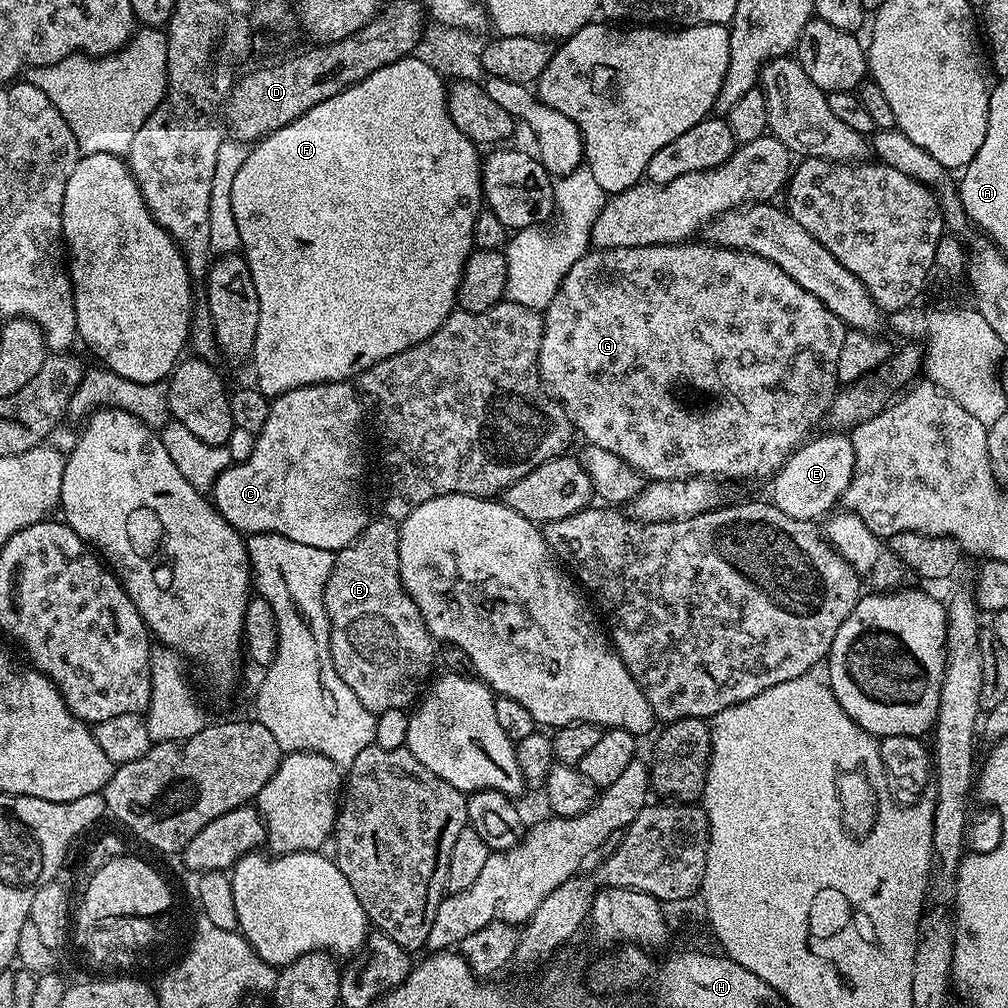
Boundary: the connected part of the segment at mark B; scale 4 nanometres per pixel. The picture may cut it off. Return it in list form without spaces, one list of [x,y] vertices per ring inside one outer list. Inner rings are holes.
[[[387,518],[379,519],[368,523],[364,535],[358,537],[349,548],[335,553],[336,565],[324,591],[328,642],[334,670],[338,670],[338,678],[342,678],[342,682],[346,682],[346,686],[358,694],[362,706],[374,714],[395,708],[407,709],[417,699],[416,691],[420,683],[431,674],[432,663],[435,665],[438,660],[437,645],[400,582],[399,527]]]

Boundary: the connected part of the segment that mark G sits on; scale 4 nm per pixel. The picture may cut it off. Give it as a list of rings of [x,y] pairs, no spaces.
[[[677,242],[674,244],[651,244],[650,246],[642,246],[641,248],[606,248],[603,250],[589,251],[588,255],[583,256],[578,262],[574,262],[574,266],[570,266],[570,274],[566,274],[566,278],[562,278],[562,282],[558,286],[558,290],[554,294],[554,298],[548,303],[548,307],[543,309],[544,329],[542,330],[542,342],[538,350],[538,362],[536,363],[536,371],[539,379],[542,381],[543,387],[550,391],[551,399],[570,417],[575,431],[580,432],[589,441],[589,445],[605,448],[622,457],[622,459],[635,468],[637,472],[643,474],[650,480],[683,480],[691,476],[715,476],[721,474],[724,478],[764,478],[771,477],[780,469],[788,458],[789,454],[809,435],[807,434],[810,424],[816,419],[822,420],[827,415],[828,407],[835,396],[839,380],[837,378],[837,362],[838,350],[842,348],[842,340],[847,332],[846,325],[834,315],[830,309],[820,302],[818,298],[810,294],[809,291],[802,290],[802,286],[798,286],[798,282],[794,282],[790,276],[779,268],[774,262],[770,262],[766,258],[756,256],[753,252],[746,252],[734,248],[717,248],[715,244],[707,242],[699,242],[700,244],[692,244],[693,242]]]

